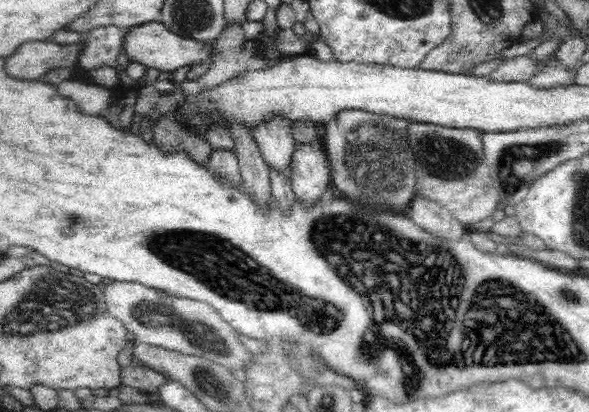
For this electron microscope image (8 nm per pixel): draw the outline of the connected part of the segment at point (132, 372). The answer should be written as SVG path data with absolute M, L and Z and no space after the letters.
M131 362L120 370L120 380L127 387L139 389L143 394L150 394L158 392L159 387L172 379L169 379L167 374L157 372L157 370L151 369L145 364L133 365Z

